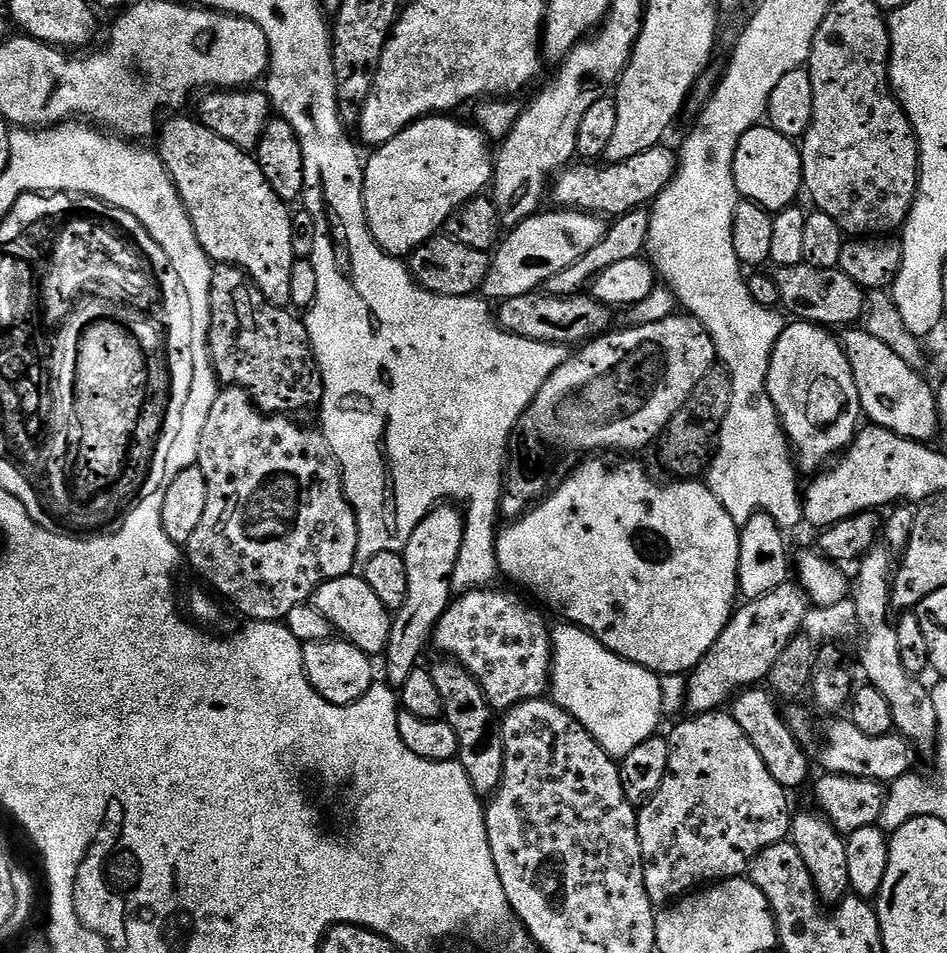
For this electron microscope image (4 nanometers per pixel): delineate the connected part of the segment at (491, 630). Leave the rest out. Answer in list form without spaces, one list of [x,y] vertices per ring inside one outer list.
[[[481,586],[473,588],[467,592],[461,592],[448,605],[448,609],[442,614],[440,621],[436,623],[436,628],[432,631],[430,639],[431,647],[440,651],[439,655],[444,658],[451,658],[455,663],[470,673],[478,682],[478,686],[482,686],[482,690],[486,694],[486,698],[490,702],[490,706],[496,709],[497,713],[503,714],[508,709],[513,708],[516,704],[521,704],[527,700],[539,700],[549,691],[550,681],[552,678],[552,634],[550,624],[544,621],[544,616],[536,608],[531,608],[526,601],[520,596],[515,596],[512,592],[495,592],[495,587]]]

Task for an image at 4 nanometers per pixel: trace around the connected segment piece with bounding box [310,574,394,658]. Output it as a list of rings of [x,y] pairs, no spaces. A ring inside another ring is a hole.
[[[349,574],[342,578],[326,580],[318,586],[313,594],[311,604],[332,623],[333,629],[348,643],[358,646],[367,652],[369,656],[376,658],[388,647],[390,630],[394,619],[393,613],[370,590],[370,586],[364,581],[363,575]]]

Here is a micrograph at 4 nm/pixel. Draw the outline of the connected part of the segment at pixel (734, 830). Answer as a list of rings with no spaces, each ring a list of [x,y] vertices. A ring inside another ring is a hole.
[[[727,711],[701,712],[693,715],[692,720],[684,720],[672,733],[667,733],[670,762],[666,770],[666,778],[662,778],[662,786],[658,786],[658,794],[639,809],[636,821],[638,822],[638,838],[642,842],[642,858],[644,859],[644,881],[646,890],[650,894],[653,905],[667,906],[680,899],[681,896],[707,885],[709,882],[721,880],[735,880],[743,877],[752,867],[752,861],[764,848],[772,844],[783,844],[789,839],[792,830],[793,809],[788,809],[789,793],[778,782],[774,782],[770,770],[766,770],[766,762],[754,750],[754,742],[746,738],[746,730],[734,722],[734,718]]]

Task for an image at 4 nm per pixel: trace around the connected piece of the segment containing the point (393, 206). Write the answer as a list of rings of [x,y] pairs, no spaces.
[[[433,114],[425,116],[424,119],[416,121],[408,128],[404,128],[390,142],[379,145],[375,149],[376,152],[372,157],[367,157],[364,165],[364,209],[366,210],[366,218],[368,225],[372,231],[372,237],[378,242],[378,246],[383,252],[397,258],[407,257],[412,251],[419,246],[425,244],[427,240],[431,240],[447,225],[450,214],[458,206],[462,206],[468,200],[481,195],[491,185],[492,173],[494,171],[494,152],[493,149],[488,149],[490,145],[489,137],[485,136],[479,127],[471,128],[468,124],[459,124],[456,120],[451,120],[453,117],[448,114]]]

